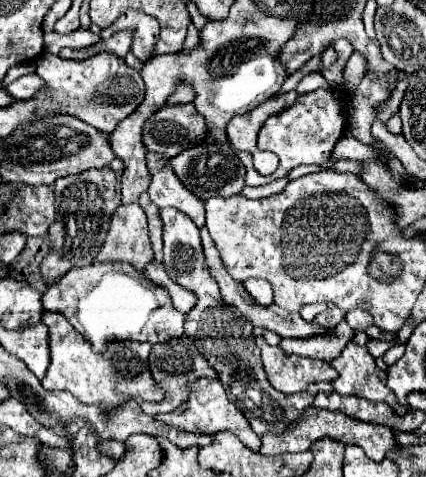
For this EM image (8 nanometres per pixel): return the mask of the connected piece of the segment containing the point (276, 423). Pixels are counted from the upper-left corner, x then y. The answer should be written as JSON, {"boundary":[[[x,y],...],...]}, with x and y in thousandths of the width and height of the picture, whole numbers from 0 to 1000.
{"boundary":[[[404,434],[380,438],[376,455],[385,463],[385,564],[394,568],[394,581],[404,589],[427,597],[432,606],[446,606],[465,623],[465,635],[437,665],[437,706],[460,719],[469,744],[479,744],[488,765],[512,782],[535,836],[573,866],[606,912],[615,912],[620,904],[667,904],[676,891],[709,874],[718,853],[732,849],[737,828],[723,820],[667,828],[634,807],[615,774],[610,732],[596,719],[592,677],[582,677],[582,669],[573,669],[568,660],[549,660],[545,644],[521,631],[512,593],[484,560],[469,480],[451,468],[451,459],[441,459],[441,451]]]}

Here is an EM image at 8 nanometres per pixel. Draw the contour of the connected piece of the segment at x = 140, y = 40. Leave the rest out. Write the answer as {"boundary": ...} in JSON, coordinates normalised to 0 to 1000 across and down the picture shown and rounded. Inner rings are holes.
{"boundary":[[[305,19],[291,31],[282,31],[272,40],[272,48],[239,61],[235,73],[239,73],[239,82],[254,82],[258,73],[268,73],[272,65],[286,65],[286,61],[310,61],[319,69],[315,90],[310,90],[310,111],[319,111],[329,128],[347,128],[357,119],[357,99],[366,90],[366,73],[376,73],[371,44],[333,23]]]}

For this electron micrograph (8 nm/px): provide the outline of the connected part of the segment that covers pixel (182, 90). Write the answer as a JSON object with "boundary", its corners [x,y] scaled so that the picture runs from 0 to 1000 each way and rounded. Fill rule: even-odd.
{"boundary":[[[418,182],[413,195],[394,208],[394,216],[399,220],[408,220],[408,216],[441,216],[441,212],[451,212],[451,203],[455,203],[451,182]]]}

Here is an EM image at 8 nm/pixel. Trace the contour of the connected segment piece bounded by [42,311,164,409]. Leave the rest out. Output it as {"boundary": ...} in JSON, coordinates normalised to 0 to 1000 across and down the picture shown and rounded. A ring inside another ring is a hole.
{"boundary":[[[103,652],[99,677],[117,694],[117,765],[99,795],[103,811],[164,820],[178,836],[197,845],[235,845],[244,857],[268,857],[310,832],[333,832],[338,841],[376,841],[385,832],[385,820],[366,811],[347,774],[347,719],[263,715],[239,740],[225,740],[216,723],[160,677],[160,669],[150,669],[150,660]]]}

